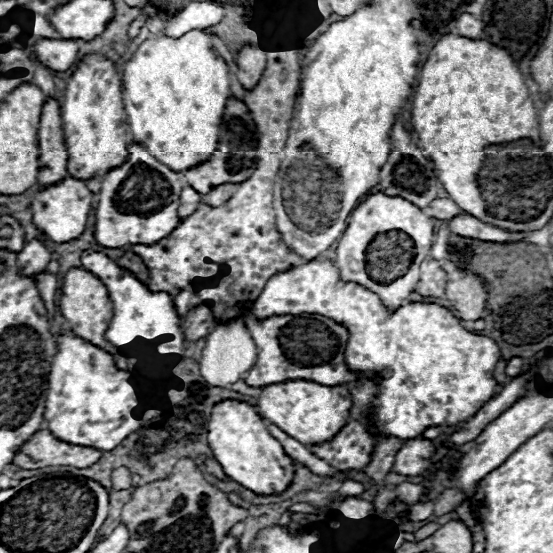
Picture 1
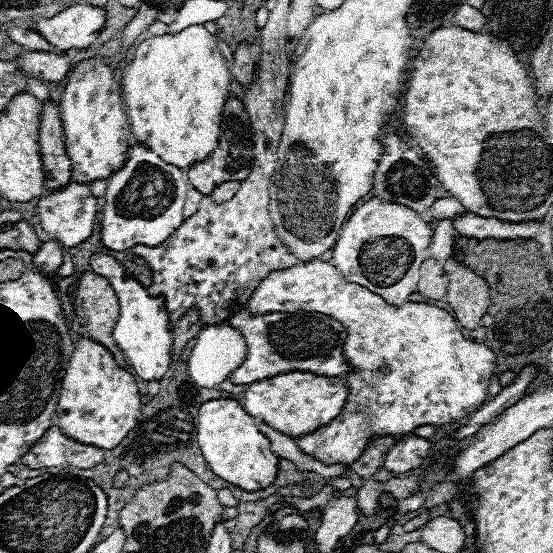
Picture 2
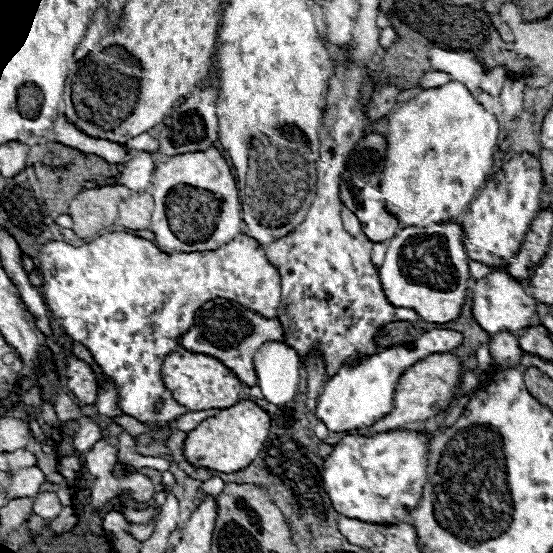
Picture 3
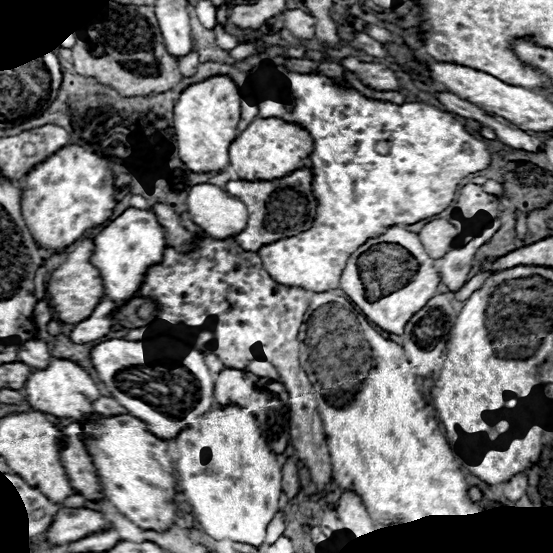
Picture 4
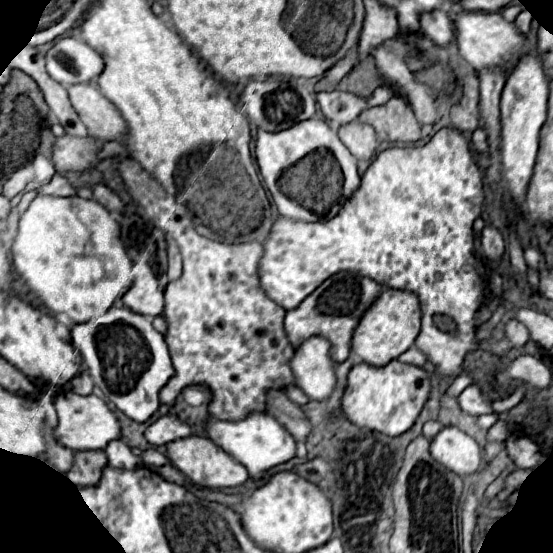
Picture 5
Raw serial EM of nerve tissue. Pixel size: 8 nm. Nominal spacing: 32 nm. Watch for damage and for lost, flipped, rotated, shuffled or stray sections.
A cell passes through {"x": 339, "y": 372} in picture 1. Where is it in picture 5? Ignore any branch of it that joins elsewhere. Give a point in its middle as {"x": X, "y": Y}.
{"x": 335, "y": 309}

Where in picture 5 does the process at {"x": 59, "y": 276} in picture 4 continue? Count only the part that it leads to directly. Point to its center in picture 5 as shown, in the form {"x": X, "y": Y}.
{"x": 202, "y": 461}

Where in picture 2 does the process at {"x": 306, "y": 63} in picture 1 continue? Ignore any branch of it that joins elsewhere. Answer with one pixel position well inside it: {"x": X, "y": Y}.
{"x": 343, "y": 77}

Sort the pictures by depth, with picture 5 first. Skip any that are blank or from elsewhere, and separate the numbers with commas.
5, 4, 3, 2, 1

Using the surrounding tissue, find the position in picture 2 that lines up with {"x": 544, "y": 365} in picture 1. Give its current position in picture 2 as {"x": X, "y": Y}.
{"x": 538, "y": 375}

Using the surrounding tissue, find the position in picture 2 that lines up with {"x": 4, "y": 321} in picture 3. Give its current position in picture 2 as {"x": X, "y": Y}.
{"x": 509, "y": 440}

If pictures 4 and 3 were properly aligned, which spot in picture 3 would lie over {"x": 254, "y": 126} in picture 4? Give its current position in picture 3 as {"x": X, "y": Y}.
{"x": 200, "y": 405}

